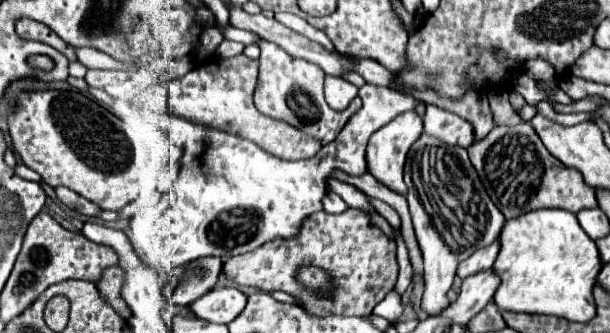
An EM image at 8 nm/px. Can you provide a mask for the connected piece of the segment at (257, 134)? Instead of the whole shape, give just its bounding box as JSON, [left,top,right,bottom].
[170,55,322,161]

